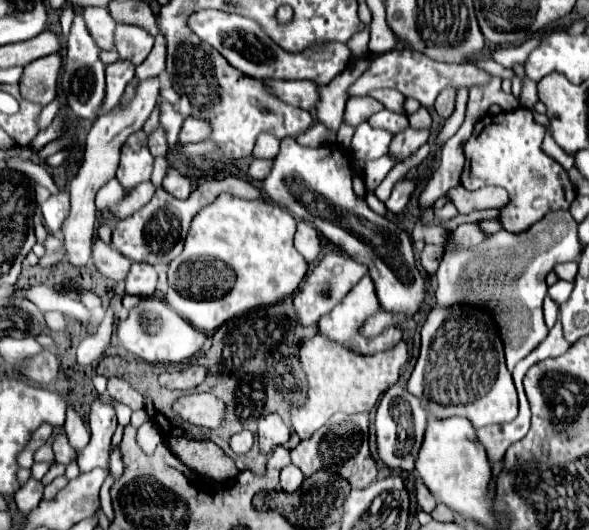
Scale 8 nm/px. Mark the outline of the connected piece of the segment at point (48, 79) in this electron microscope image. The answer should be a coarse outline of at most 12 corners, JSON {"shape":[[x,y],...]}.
{"shape":[[61,56],[29,62],[21,96],[47,106],[55,98]]}

